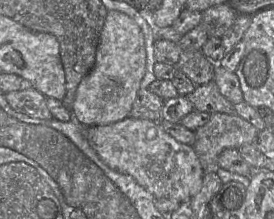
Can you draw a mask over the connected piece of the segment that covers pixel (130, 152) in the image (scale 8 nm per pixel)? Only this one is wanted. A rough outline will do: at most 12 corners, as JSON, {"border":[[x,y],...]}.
{"border":[[159,121],[86,127],[108,167],[184,202],[205,170]]}

